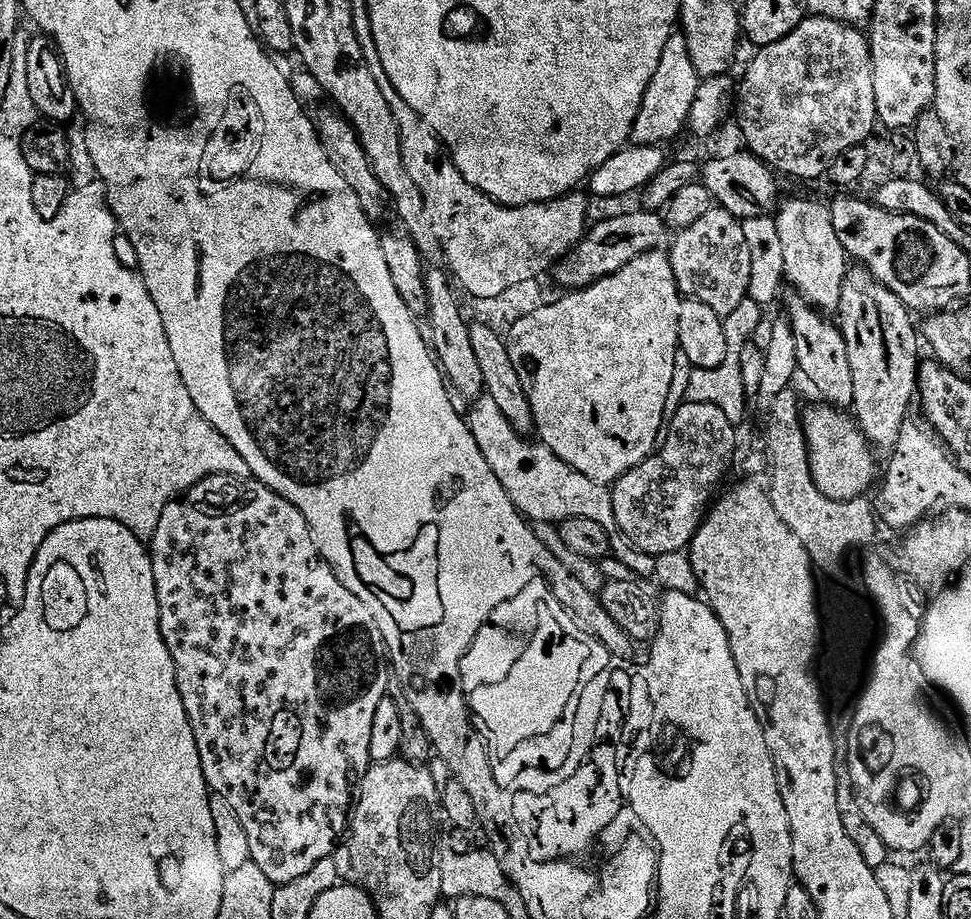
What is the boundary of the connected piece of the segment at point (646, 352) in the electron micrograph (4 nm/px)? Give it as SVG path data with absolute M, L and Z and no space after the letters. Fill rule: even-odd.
M655 250L645 253L644 255L638 256L634 258L632 262L628 265L622 266L620 270L616 273L612 273L609 276L603 277L599 281L593 284L589 284L588 287L579 289L577 291L573 291L571 294L564 294L560 301L555 302L552 306L545 306L542 310L537 310L534 314L529 314L526 318L522 318L517 324L513 325L513 327L508 331L506 335L507 346L510 354L510 360L514 364L515 370L518 372L518 379L522 382L522 389L526 392L526 398L529 399L530 402L530 410L533 411L534 422L536 423L534 432L537 436L539 443L544 444L547 448L549 448L552 453L558 458L562 458L562 462L566 462L573 468L574 470L578 470L582 474L586 474L586 478L590 478L596 484L602 484L605 486L611 486L616 483L617 480L620 479L621 476L625 476L631 468L634 466L638 466L642 461L647 460L649 456L655 453L658 447L658 441L662 436L662 429L666 424L666 413L669 411L668 408L668 395L672 392L672 383L676 380L676 356L678 360L678 353L680 352L680 339L678 338L678 314L680 313L680 302L682 299L682 293L680 287L676 284L676 279L674 278L674 270L672 269L672 261L669 259L667 255L663 256L663 251Z

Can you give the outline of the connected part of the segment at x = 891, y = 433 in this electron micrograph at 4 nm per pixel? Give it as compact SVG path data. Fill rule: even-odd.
M852 266L849 267L848 277L844 280L842 298L840 299L840 307L838 309L839 316L838 327L846 342L846 354L850 358L850 375L854 378L854 402L852 403L854 419L860 431L864 433L864 439L869 445L877 444L880 448L892 448L900 440L900 431L904 428L904 419L908 416L908 407L911 406L912 400L914 404L914 397L918 392L918 359L916 360L916 355L919 354L920 348L916 345L916 342L918 343L918 328L914 320L912 324L912 319L914 319L913 313L889 288L882 286L882 282L874 279L867 268L863 266Z

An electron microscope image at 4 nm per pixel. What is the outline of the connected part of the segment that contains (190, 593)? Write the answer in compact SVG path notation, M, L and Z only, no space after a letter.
M207 476L201 484L195 484L189 492L171 500L165 506L158 530L150 542L150 555L154 566L162 638L170 650L170 658L174 658L178 694L182 694L182 706L186 706L188 721L198 742L198 754L202 758L202 770L209 789L215 795L226 798L226 802L230 802L238 814L242 830L246 830L246 838L250 838L251 863L256 864L266 878L270 878L273 886L294 882L294 878L302 878L302 874L318 866L322 858L335 853L340 835L343 832L345 835L350 824L349 809L354 804L354 781L358 774L367 772L373 763L370 758L370 730L374 730L378 702L389 695L390 661L382 630L378 630L374 614L366 610L366 602L350 594L332 567L320 557L306 518L302 518L299 510L286 502L286 498L274 494L274 490L255 478L233 480L223 476Z

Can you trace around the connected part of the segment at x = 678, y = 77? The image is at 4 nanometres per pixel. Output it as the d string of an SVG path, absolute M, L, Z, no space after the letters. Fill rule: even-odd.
M683 47L665 48L660 65L644 95L636 125L632 127L632 140L636 144L663 145L663 140L672 140L689 123L691 107L694 106L702 78L692 65L692 60Z

